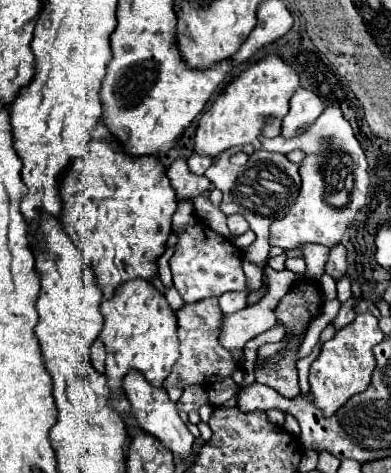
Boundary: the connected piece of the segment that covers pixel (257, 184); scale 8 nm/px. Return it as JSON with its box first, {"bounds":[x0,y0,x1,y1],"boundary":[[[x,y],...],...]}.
{"bounds":[205,148,301,266],"boundary":[[[237,148],[225,150],[225,154],[217,156],[213,160],[213,166],[205,172],[205,178],[209,178],[211,184],[223,192],[223,200],[219,206],[221,212],[223,214],[241,214],[249,222],[257,240],[249,248],[245,248],[243,254],[245,254],[245,260],[263,266],[263,262],[269,254],[269,248],[271,248],[269,246],[269,226],[275,218],[283,216],[289,210],[289,206],[293,206],[293,202],[299,194],[299,186],[301,186],[299,166],[289,162],[285,154],[275,154],[275,152],[267,152],[267,150],[257,150],[251,154],[251,158],[245,166],[235,166],[229,162],[229,158],[235,152],[237,152]]]}

